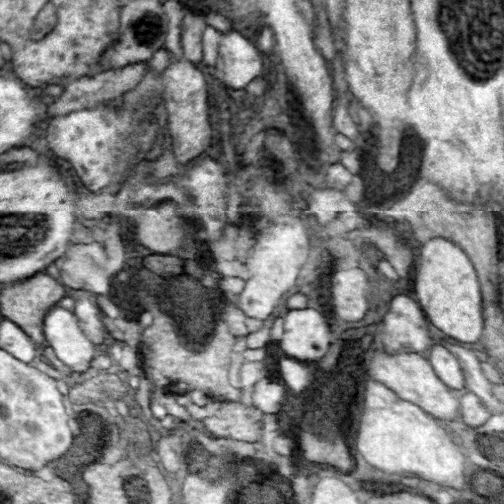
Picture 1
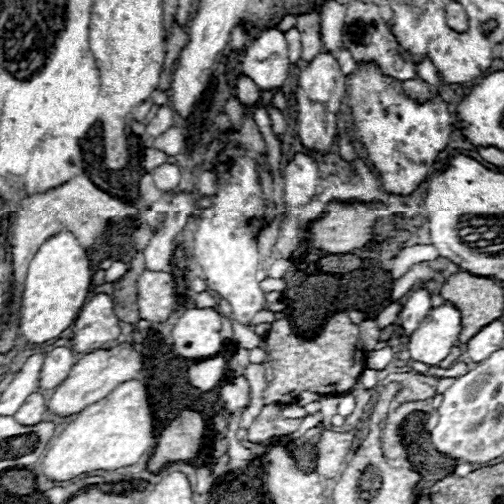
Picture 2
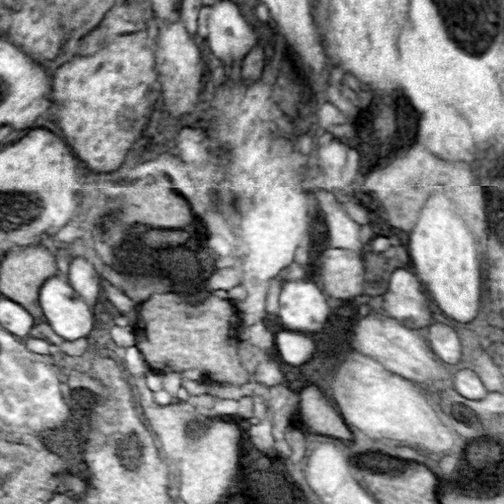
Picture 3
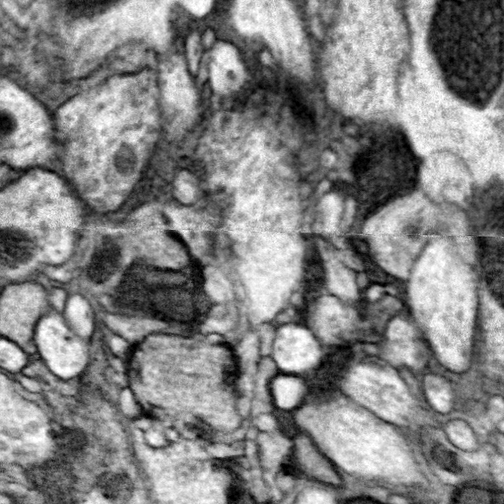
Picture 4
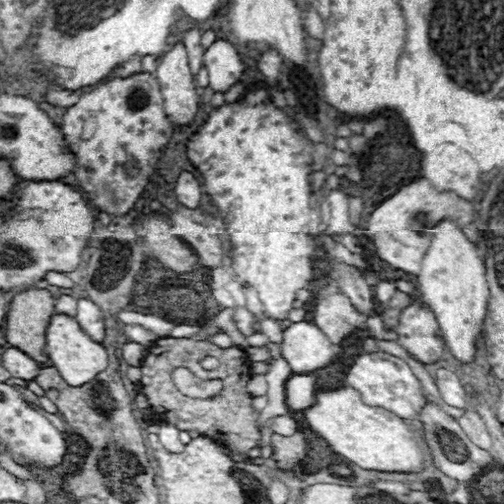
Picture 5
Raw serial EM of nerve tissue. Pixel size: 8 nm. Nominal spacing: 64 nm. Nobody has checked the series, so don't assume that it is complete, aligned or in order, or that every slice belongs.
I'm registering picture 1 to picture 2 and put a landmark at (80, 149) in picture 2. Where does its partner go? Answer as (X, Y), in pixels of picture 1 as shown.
(423, 149)

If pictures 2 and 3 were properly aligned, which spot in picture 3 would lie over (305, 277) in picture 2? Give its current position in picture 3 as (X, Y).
(195, 253)

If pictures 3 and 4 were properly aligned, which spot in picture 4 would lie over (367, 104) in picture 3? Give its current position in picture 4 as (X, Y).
(367, 151)

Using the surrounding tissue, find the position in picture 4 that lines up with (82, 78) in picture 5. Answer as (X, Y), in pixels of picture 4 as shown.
(80, 71)

